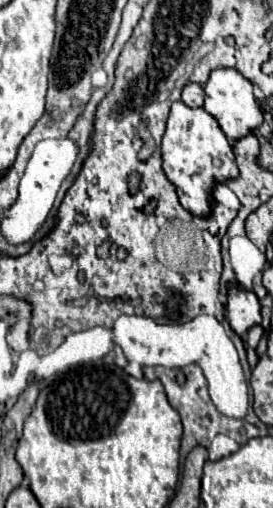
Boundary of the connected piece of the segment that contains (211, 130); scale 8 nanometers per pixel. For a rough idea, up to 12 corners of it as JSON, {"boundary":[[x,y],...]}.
{"boundary":[[171,106],[163,170],[181,204],[211,212],[237,176],[233,148],[205,108]]}

